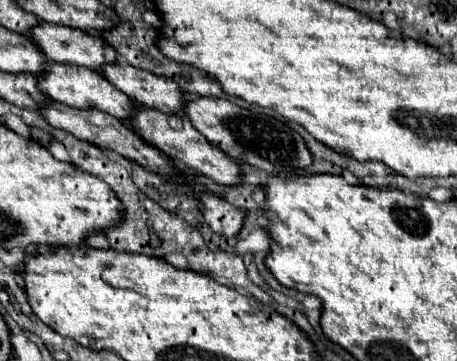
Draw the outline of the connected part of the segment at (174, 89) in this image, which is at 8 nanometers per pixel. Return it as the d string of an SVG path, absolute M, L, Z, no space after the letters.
M119 63L103 65L101 75L139 105L147 105L163 113L177 113L183 109L183 91L179 91L177 83L171 79Z

